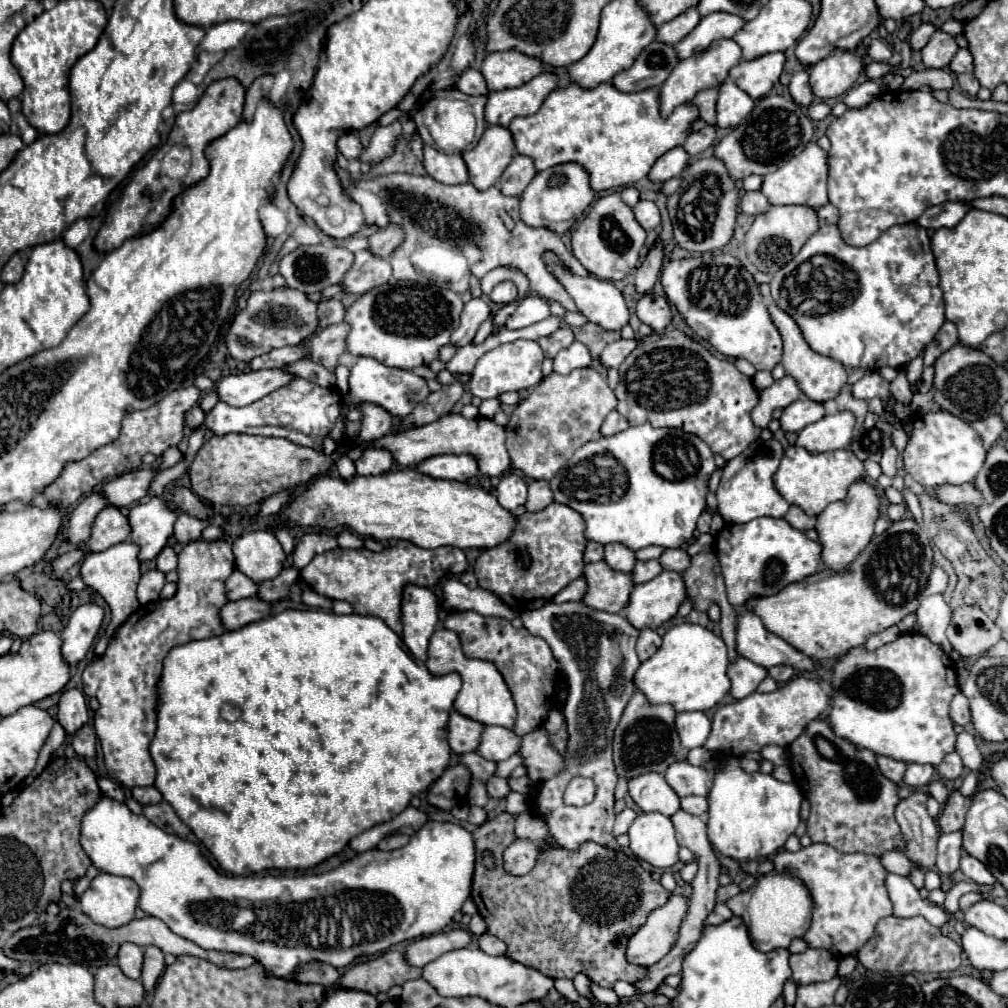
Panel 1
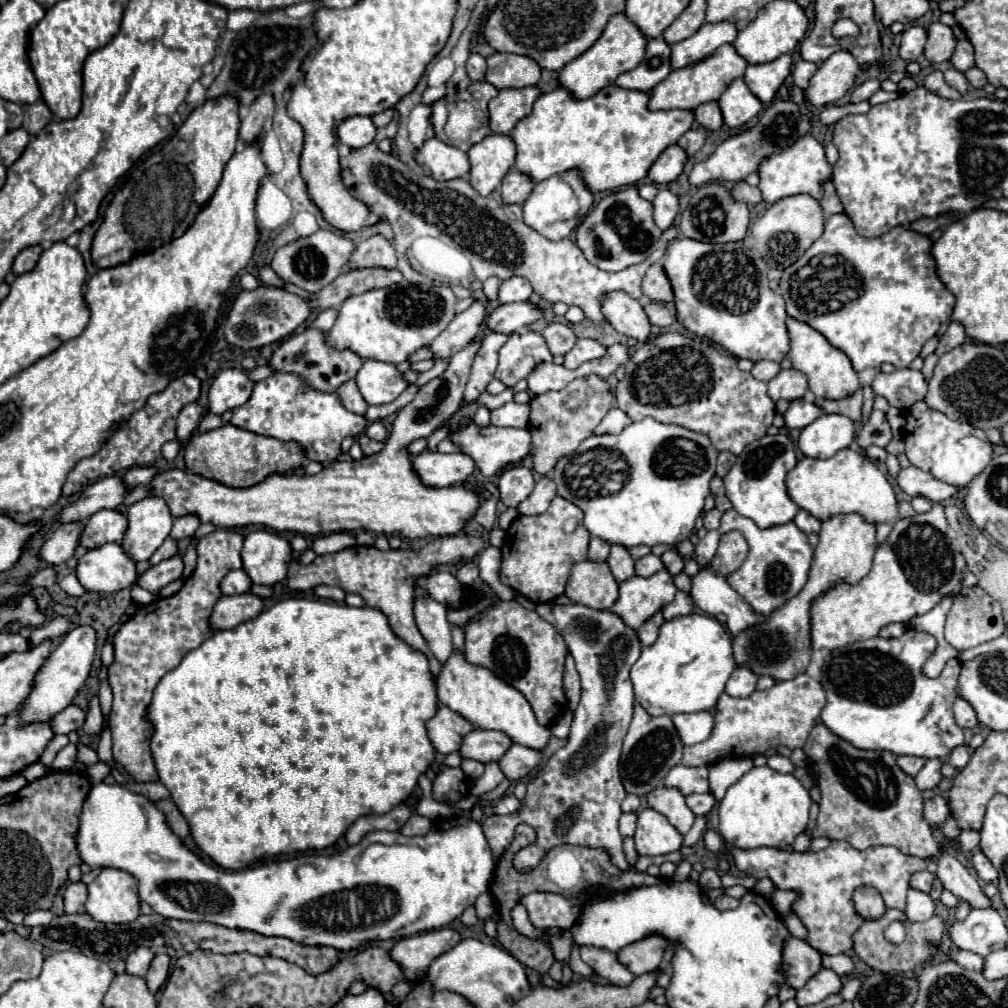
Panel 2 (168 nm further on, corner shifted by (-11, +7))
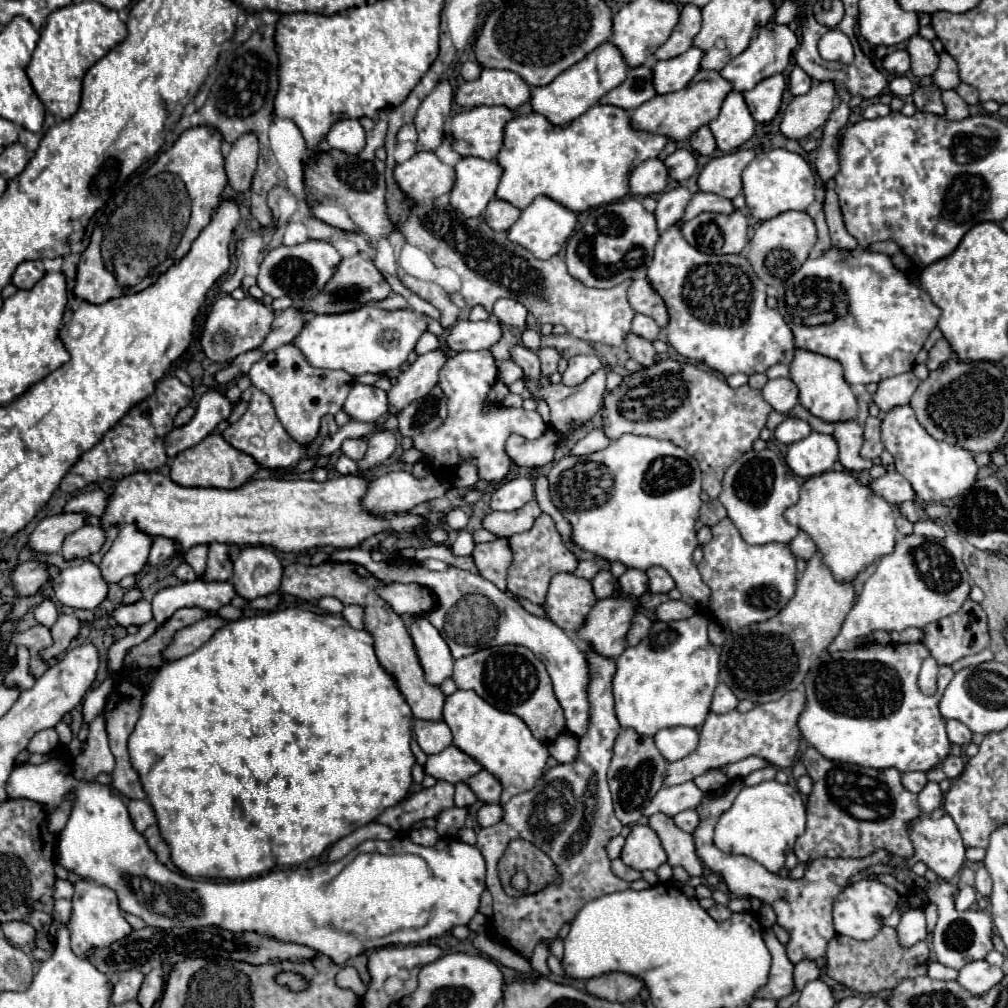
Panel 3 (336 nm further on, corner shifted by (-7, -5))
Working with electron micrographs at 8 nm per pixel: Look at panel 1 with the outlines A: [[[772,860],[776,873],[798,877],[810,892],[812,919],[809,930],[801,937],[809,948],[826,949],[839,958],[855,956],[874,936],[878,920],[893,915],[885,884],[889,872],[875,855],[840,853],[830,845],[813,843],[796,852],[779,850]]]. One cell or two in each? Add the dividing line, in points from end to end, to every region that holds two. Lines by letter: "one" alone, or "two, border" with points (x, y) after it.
A: one

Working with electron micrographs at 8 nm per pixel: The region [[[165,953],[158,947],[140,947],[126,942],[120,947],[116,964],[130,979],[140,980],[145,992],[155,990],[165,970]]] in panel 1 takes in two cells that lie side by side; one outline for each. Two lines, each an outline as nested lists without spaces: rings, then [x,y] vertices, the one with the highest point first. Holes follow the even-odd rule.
[[[126,942],[118,950],[116,964],[126,977],[140,980],[143,959],[143,947],[135,945],[135,943]]]
[[[149,945],[143,947],[144,959],[140,976],[145,992],[155,990],[156,984],[160,980],[165,970],[165,953],[158,947]]]

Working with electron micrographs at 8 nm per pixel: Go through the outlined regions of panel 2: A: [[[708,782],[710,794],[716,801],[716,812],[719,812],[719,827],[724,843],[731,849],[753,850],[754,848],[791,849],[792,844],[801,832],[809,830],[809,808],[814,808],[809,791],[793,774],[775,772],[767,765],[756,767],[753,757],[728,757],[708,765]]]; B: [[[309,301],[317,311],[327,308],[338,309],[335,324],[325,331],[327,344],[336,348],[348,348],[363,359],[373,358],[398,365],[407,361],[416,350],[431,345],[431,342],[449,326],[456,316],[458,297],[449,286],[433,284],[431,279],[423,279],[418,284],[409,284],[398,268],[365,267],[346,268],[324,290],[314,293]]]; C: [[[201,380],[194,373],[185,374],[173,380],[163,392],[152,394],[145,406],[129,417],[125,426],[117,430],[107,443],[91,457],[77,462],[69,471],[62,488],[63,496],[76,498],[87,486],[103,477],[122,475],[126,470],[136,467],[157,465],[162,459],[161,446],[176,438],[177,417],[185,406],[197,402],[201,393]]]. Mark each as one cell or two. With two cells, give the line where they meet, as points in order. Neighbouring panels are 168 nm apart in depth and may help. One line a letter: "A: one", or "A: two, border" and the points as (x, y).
A: two, border (755, 767), (747, 771), (725, 791), (717, 808)
B: two, border (404, 280), (385, 287), (368, 289), (362, 293), (351, 295), (337, 308)
C: one

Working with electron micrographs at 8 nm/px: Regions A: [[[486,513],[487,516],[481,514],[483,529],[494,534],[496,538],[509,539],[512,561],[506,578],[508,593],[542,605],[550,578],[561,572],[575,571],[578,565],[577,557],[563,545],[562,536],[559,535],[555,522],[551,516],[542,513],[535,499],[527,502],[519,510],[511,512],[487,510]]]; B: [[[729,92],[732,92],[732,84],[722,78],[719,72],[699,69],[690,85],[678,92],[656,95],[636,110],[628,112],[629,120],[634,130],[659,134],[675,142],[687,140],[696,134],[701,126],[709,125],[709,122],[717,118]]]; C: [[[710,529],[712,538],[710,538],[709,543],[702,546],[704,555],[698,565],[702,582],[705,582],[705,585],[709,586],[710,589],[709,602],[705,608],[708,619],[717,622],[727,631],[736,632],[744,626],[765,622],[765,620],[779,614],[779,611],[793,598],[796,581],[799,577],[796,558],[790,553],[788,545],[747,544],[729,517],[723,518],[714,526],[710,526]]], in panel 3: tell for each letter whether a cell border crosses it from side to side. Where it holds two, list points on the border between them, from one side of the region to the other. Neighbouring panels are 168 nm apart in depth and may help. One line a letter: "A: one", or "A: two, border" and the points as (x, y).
A: two, border (542, 513), (528, 529), (514, 533), (508, 538)
B: one
C: one

